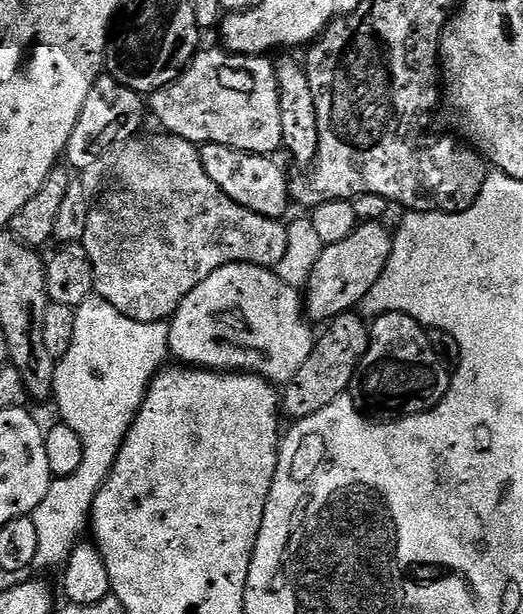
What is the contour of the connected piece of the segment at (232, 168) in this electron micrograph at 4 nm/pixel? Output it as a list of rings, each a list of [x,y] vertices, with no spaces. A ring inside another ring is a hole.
[[[204,144],[200,148],[203,169],[207,169],[207,177],[231,197],[239,205],[259,213],[263,217],[281,219],[291,208],[289,198],[290,176],[276,163],[276,158],[267,155],[247,155],[244,151],[236,151],[227,145]]]

